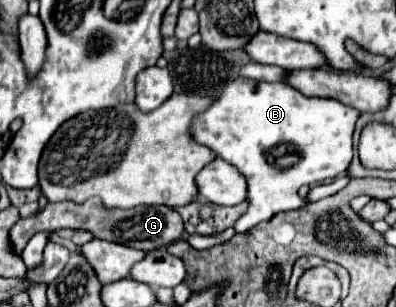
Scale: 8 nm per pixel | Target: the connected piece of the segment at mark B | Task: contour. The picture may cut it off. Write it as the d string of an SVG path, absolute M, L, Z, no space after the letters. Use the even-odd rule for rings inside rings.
M235 79L223 87L223 91L217 95L217 99L189 125L189 135L197 141L209 147L217 157L225 159L233 167L239 169L239 173L247 179L247 211L239 217L235 223L235 231L243 233L255 227L255 223L261 223L263 219L271 219L271 215L279 211L299 209L299 189L303 185L321 183L325 179L343 175L351 163L353 157L353 127L359 117L359 111L343 105L337 99L319 99L319 97L305 97L303 93L295 91L293 87L287 87L285 83L261 83L253 79ZM283 153L297 155L297 163L291 167L279 167L275 159Z

